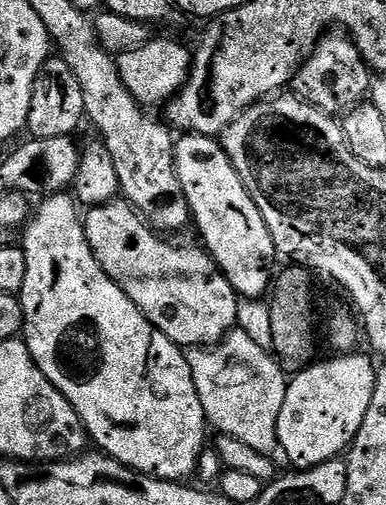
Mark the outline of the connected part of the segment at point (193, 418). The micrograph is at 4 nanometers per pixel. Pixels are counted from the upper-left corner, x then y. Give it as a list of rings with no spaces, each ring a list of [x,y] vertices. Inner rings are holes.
[[[69,193],[52,194],[43,197],[39,202],[42,203],[39,206],[37,204],[32,217],[26,222],[24,226],[26,235],[20,241],[20,247],[27,258],[27,271],[20,291],[20,301],[23,308],[21,333],[24,335],[24,341],[32,360],[38,365],[40,372],[44,372],[46,379],[70,401],[72,408],[82,421],[89,441],[99,451],[116,459],[128,469],[137,470],[139,474],[149,474],[164,481],[181,483],[188,479],[186,477],[189,474],[191,477],[197,471],[198,458],[203,454],[204,447],[207,445],[206,430],[208,431],[206,413],[200,404],[200,396],[196,392],[196,384],[192,380],[192,368],[188,364],[183,347],[177,346],[172,340],[168,340],[168,336],[164,336],[164,332],[156,329],[142,315],[140,308],[136,308],[136,304],[132,304],[132,300],[128,300],[126,293],[107,276],[104,268],[100,268],[100,264],[86,239],[86,228],[80,214],[78,218],[79,207],[76,205],[75,199]]]

